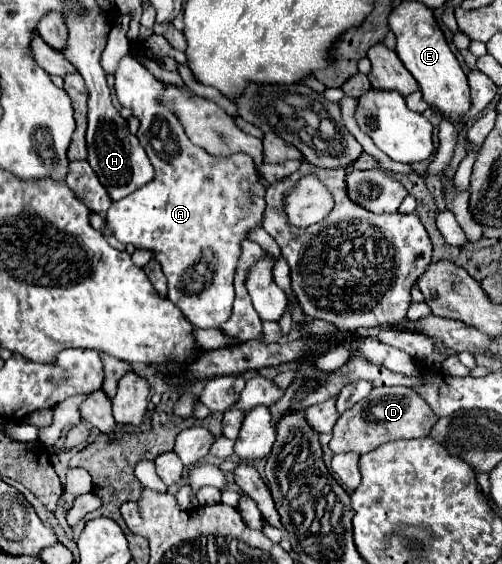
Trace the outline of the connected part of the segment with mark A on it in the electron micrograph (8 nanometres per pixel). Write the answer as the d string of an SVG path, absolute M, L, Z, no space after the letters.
M122 57L114 73L116 97L124 107L130 107L134 117L140 119L140 131L136 133L142 147L146 149L156 177L144 187L130 193L126 199L112 203L106 213L108 225L120 243L144 247L154 251L154 259L162 263L162 271L168 279L168 299L188 317L192 325L222 325L232 313L234 301L234 269L240 255L240 241L246 239L248 231L262 221L264 213L264 187L258 183L254 161L246 153L232 153L228 157L214 157L206 149L194 145L180 119L162 101L164 87L154 79L134 57Z

